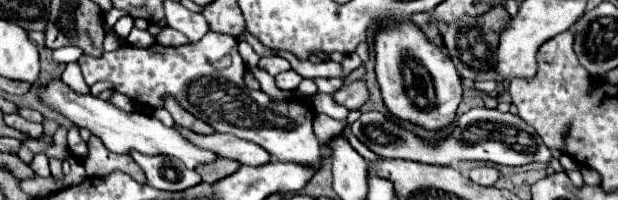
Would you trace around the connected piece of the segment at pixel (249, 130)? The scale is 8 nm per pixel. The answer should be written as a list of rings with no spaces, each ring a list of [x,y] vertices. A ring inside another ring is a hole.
[[[207,33],[199,43],[181,47],[163,47],[153,43],[151,47],[139,49],[123,45],[117,51],[103,53],[99,59],[83,55],[77,63],[89,87],[97,81],[111,81],[115,91],[127,95],[139,105],[149,105],[153,109],[163,107],[165,97],[173,97],[185,111],[209,123],[215,131],[253,141],[269,151],[277,161],[295,161],[315,167],[319,163],[321,145],[313,133],[313,105],[303,97],[275,101],[263,91],[249,89],[243,81],[247,67],[237,51],[237,39],[231,35]],[[215,55],[231,55],[231,67],[221,71],[215,69],[209,63],[209,57]]]

